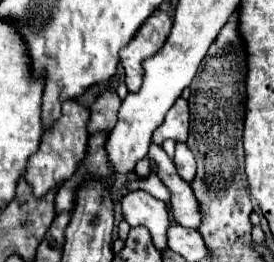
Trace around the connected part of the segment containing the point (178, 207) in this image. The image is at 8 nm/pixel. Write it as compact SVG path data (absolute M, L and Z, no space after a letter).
M150 145L148 157L156 161L156 165L158 165L158 177L162 179L162 183L172 193L170 207L172 207L174 219L182 227L198 229L200 223L202 223L202 213L200 213L200 205L198 205L198 201L194 197L192 187L182 177L178 177L174 163L170 161L170 157L164 153L164 149L160 145Z

